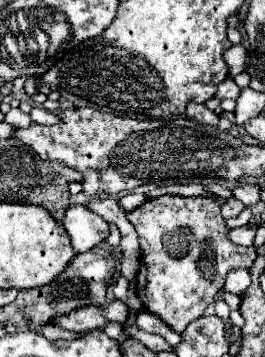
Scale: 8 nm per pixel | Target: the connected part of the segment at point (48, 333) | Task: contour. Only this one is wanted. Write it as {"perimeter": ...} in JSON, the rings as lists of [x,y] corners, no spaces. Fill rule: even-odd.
{"perimeter":[[[50,325],[50,327],[42,329],[40,333],[46,339],[50,339],[50,341],[56,341],[56,339],[78,339],[80,337],[78,333],[74,333],[74,331],[62,331],[62,327],[56,327],[56,325]]]}

